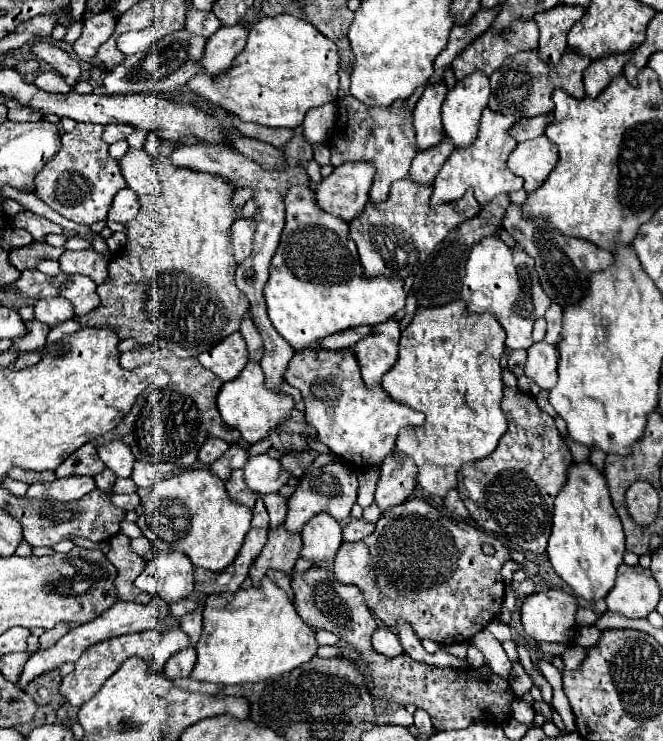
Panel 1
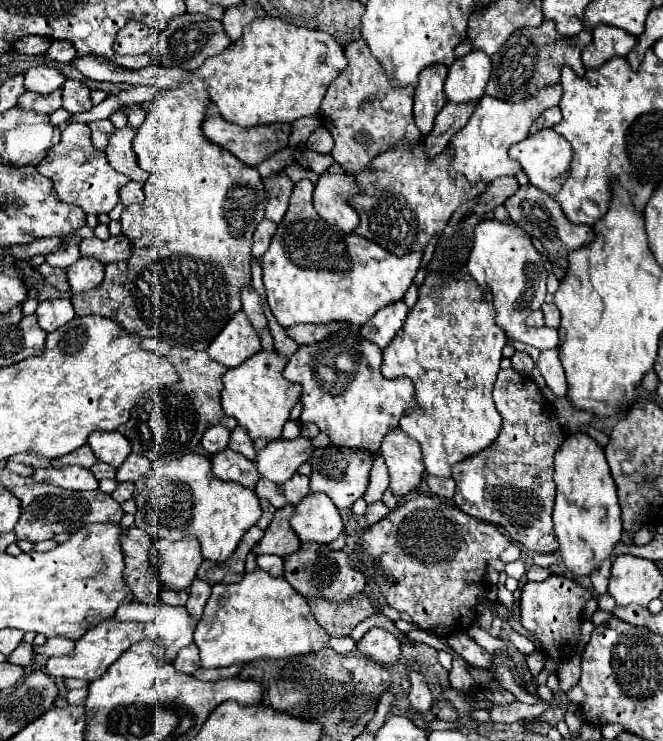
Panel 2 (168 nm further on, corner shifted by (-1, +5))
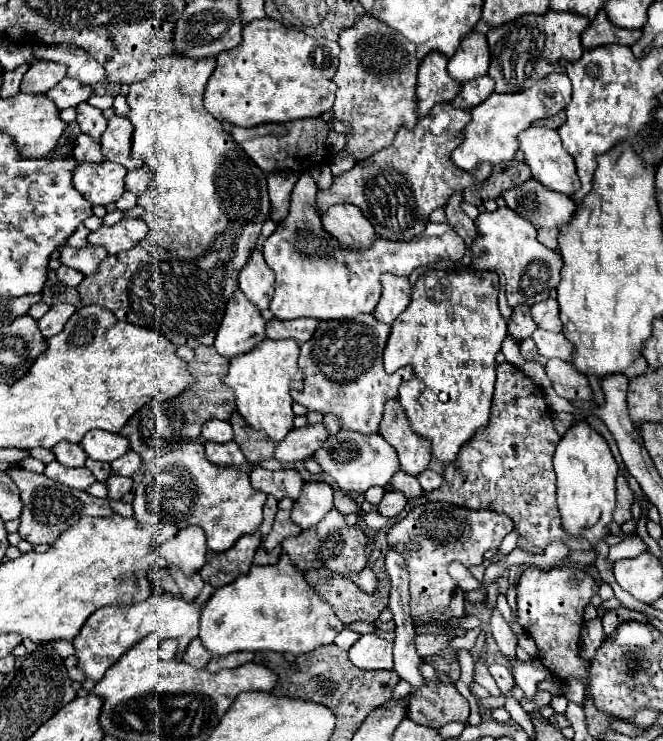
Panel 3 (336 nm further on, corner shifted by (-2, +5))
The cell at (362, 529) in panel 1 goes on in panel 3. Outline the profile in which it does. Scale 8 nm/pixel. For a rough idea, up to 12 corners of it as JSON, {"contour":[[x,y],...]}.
{"contour":[[385,492],[377,512],[393,518],[407,500],[399,492]]}

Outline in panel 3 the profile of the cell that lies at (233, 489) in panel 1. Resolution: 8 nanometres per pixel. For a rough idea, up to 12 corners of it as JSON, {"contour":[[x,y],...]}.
{"contour":[[207,442],[207,460],[215,466],[251,470],[235,442]]}

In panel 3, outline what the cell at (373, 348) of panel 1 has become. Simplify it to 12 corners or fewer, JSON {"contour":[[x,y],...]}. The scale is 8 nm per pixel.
{"contour":[[383,274],[383,294],[373,312],[393,324],[411,302],[407,278]]}

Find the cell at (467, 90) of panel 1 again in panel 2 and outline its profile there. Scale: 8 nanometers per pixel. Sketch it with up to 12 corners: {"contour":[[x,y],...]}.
{"contour":[[482,50],[456,58],[444,92],[450,102],[484,96],[490,56]]}

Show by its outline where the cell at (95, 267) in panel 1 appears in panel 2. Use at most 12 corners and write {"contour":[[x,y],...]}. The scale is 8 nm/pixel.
{"contour":[[124,234],[108,240],[86,238],[82,256],[104,264],[128,260],[130,240]]}

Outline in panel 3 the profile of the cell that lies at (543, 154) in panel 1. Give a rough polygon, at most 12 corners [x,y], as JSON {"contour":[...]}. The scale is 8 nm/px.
{"contour":[[557,130],[519,134],[533,178],[571,196],[581,182]]}

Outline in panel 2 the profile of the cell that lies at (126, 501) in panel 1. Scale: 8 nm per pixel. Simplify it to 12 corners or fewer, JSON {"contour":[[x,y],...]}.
{"contour":[[118,482],[118,488],[112,492],[116,502],[132,498],[134,484]]}

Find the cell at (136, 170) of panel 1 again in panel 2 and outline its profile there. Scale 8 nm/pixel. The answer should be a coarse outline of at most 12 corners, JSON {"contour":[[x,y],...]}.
{"contour":[[114,130],[104,152],[114,170],[136,182],[148,174],[132,150],[136,130]]}

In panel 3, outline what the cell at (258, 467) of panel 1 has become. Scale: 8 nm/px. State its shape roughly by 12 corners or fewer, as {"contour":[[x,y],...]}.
{"contour":[[323,424],[291,430],[273,452],[281,464],[311,458],[327,440]]}

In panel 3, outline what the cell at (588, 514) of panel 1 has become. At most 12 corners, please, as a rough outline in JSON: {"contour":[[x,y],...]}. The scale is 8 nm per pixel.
{"contour":[[581,420],[557,444],[557,506],[571,538],[609,536],[619,466]]}

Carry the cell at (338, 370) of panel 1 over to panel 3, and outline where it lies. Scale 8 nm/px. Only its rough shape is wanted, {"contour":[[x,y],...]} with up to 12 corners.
{"contour":[[319,322],[293,400],[375,434],[413,378],[383,370],[389,326]]}

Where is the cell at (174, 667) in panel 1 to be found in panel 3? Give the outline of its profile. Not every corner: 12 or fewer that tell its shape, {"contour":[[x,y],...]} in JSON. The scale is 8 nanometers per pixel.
{"contour":[[195,638],[185,654],[183,662],[193,668],[205,668],[211,660],[205,646]]}

